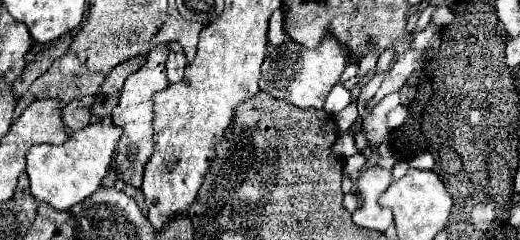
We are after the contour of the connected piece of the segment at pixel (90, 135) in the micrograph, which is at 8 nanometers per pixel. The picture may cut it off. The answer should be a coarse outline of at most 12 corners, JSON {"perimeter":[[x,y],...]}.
{"perimeter":[[112,123],[30,147],[36,201],[66,211],[100,187],[120,137]]}

